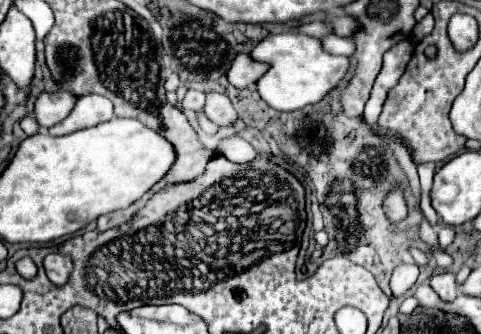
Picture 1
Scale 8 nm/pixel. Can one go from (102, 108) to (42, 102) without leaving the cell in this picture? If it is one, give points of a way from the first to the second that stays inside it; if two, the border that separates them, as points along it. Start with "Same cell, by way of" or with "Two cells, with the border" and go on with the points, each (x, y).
Two cells, with the border (46, 130), (51, 128), (51, 126), (55, 126), (55, 124), (62, 122), (71, 113), (71, 110), (75, 107), (76, 101), (78, 99)

